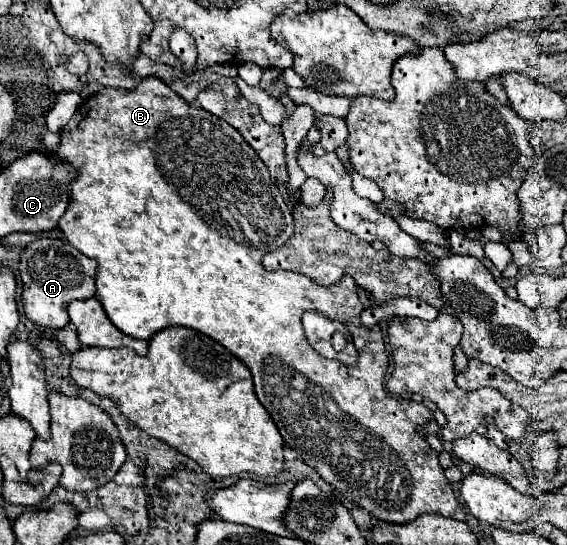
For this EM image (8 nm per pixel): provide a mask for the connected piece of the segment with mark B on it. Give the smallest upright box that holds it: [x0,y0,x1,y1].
[54,77,464,523]

